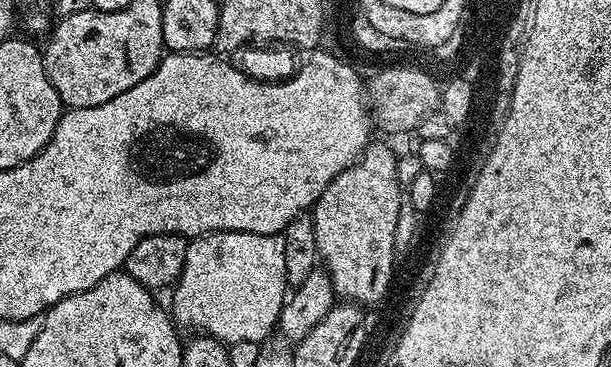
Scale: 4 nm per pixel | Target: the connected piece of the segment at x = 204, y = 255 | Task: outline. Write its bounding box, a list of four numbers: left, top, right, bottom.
[171,232,287,346]

